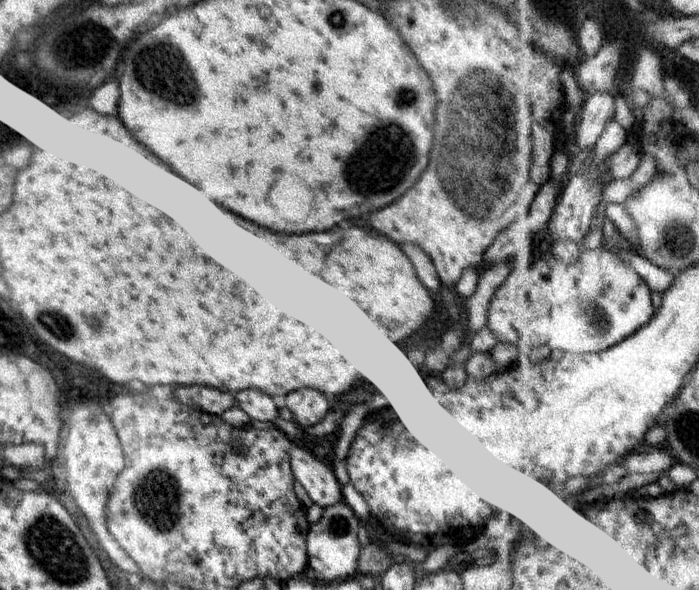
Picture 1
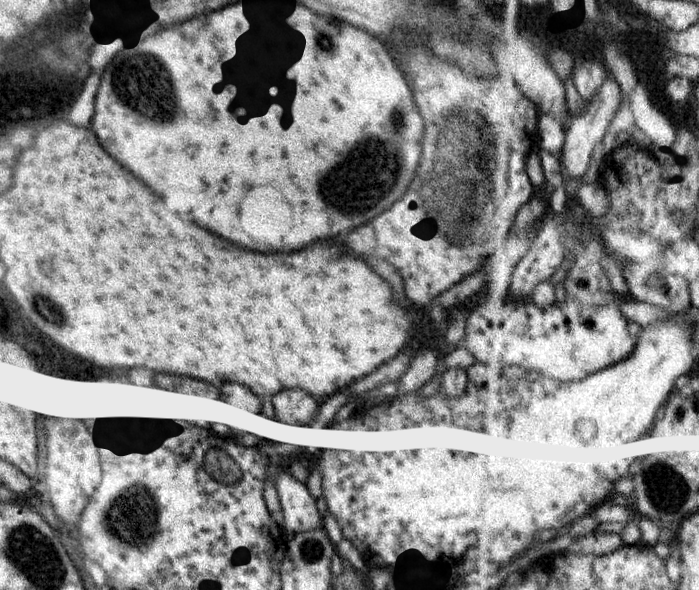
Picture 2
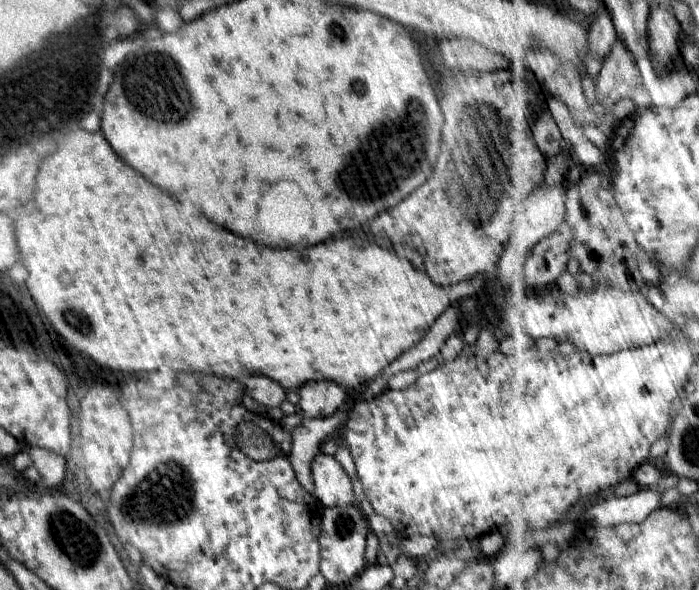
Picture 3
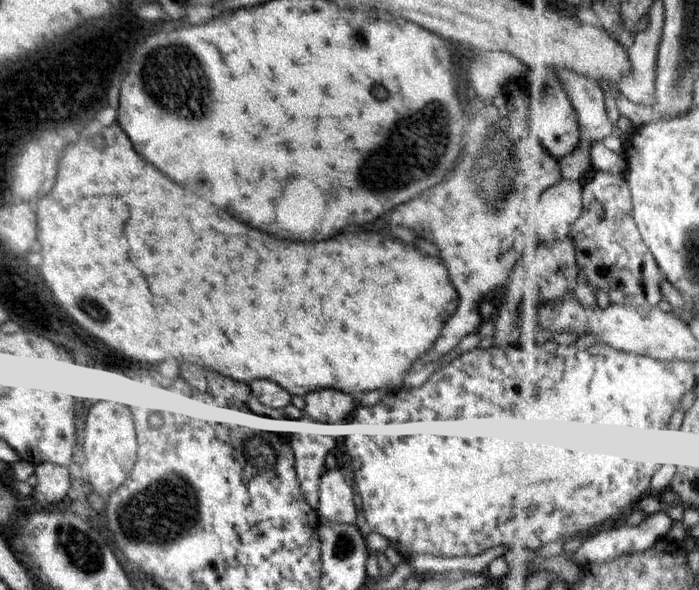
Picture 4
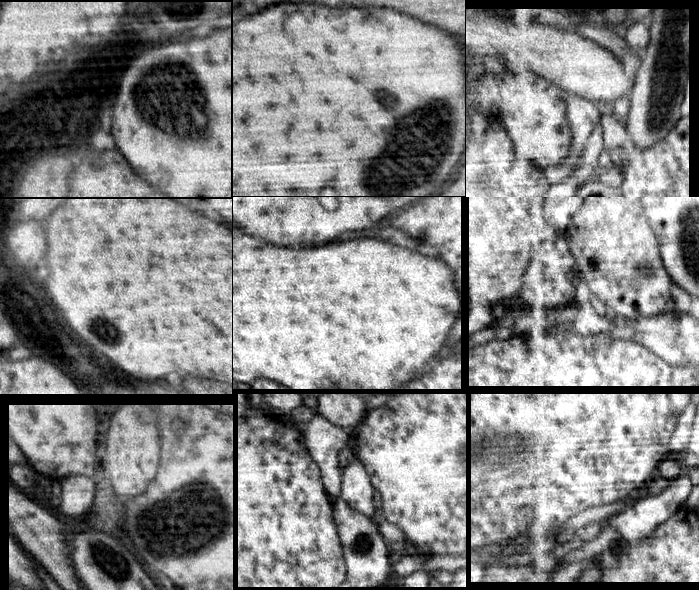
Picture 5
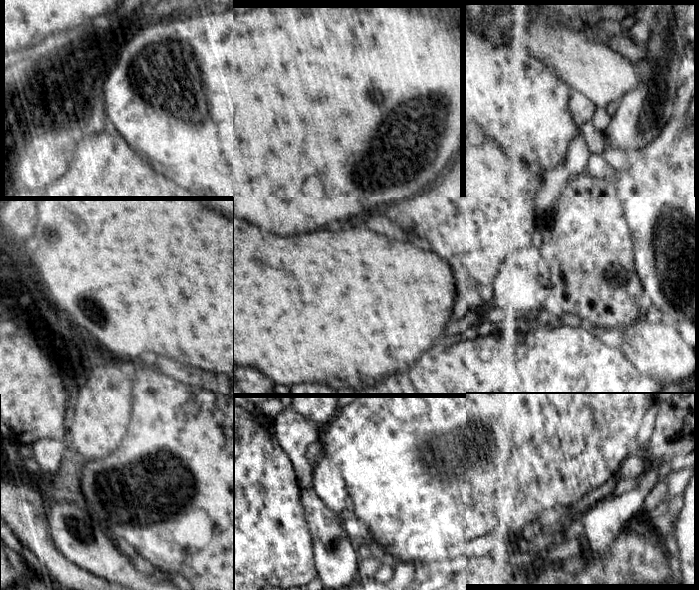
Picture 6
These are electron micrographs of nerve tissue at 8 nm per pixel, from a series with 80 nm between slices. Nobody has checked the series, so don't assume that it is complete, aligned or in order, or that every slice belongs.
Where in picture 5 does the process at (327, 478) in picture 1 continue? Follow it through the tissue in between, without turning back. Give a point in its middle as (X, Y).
(357, 490)

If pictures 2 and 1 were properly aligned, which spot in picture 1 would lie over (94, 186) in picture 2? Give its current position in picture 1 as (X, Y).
(99, 204)

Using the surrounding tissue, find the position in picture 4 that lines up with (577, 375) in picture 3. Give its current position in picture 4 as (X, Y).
(586, 374)

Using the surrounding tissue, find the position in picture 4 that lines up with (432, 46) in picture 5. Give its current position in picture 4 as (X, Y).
(438, 48)

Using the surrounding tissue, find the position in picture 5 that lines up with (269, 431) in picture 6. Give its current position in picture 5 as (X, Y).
(297, 442)

